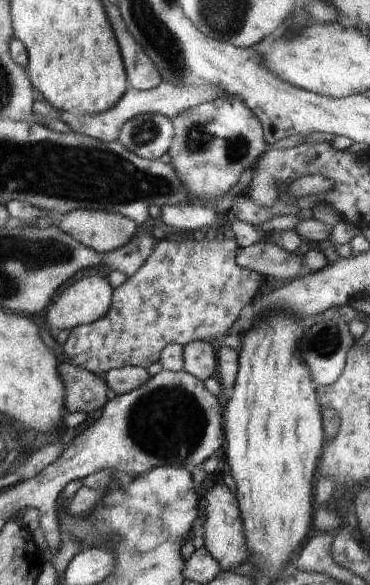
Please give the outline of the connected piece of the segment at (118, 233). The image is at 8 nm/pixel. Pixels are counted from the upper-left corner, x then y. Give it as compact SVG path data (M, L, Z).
M78 209L61 215L58 228L89 249L107 253L130 242L138 225L119 212Z

